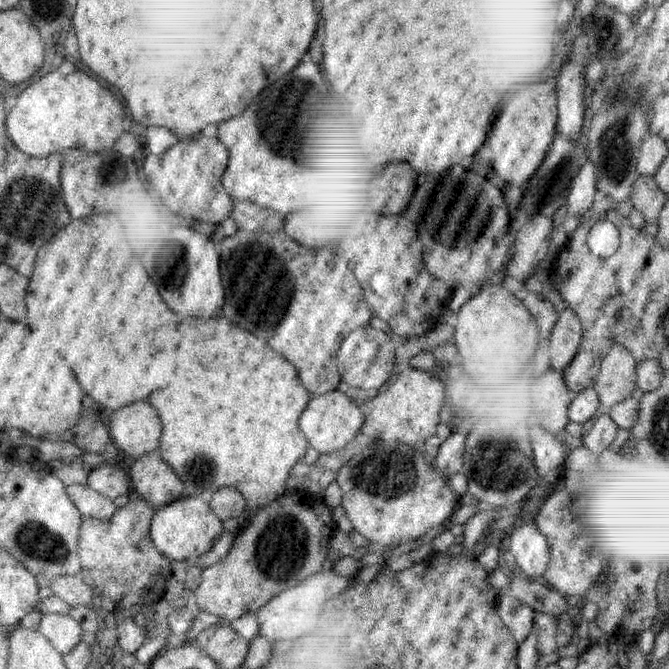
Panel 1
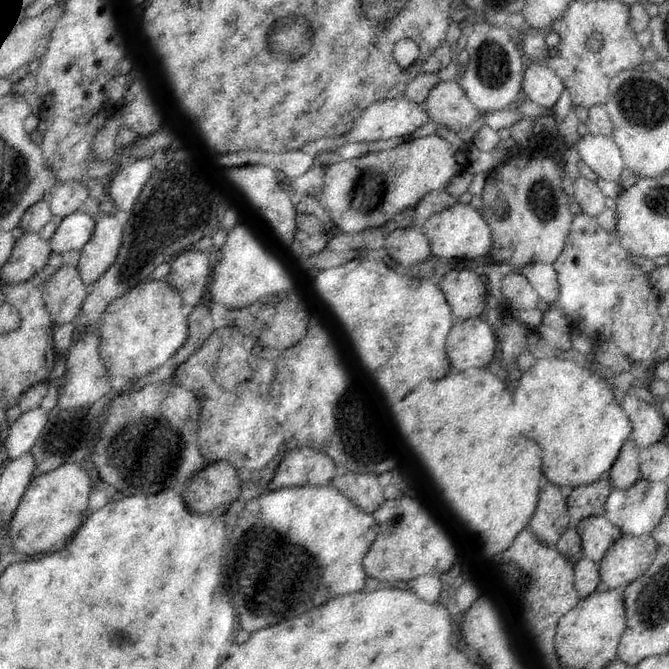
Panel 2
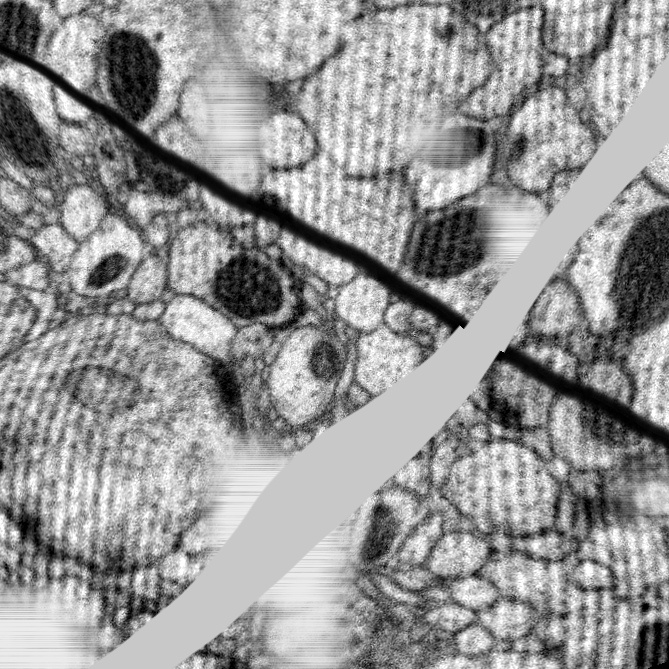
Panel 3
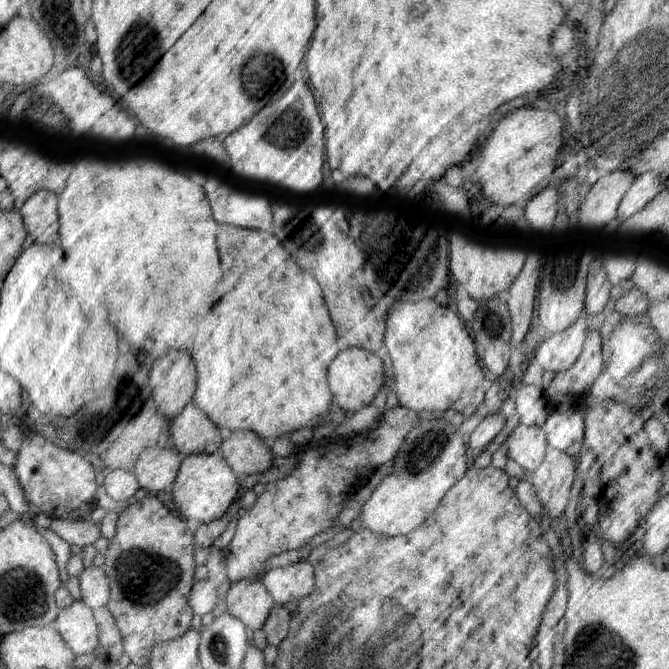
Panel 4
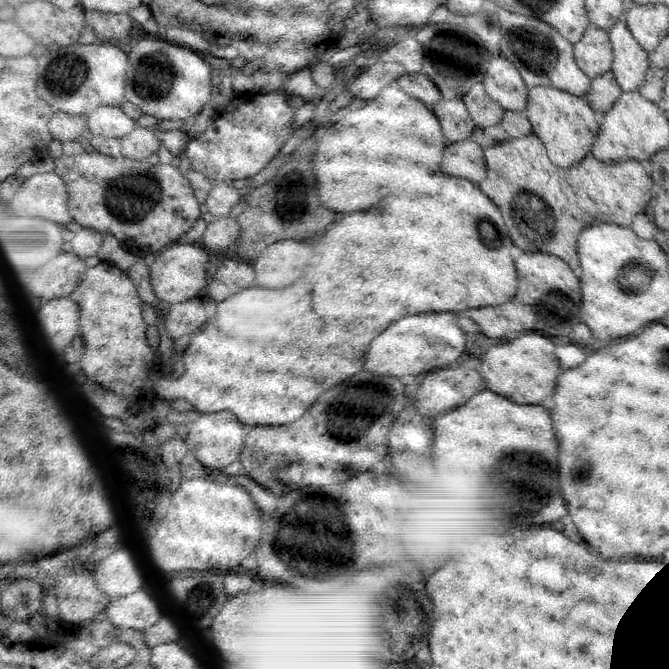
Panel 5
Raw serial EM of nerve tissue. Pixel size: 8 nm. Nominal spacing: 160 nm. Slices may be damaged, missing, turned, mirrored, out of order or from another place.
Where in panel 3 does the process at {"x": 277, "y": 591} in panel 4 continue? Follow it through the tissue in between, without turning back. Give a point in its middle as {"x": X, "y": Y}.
{"x": 187, "y": 319}

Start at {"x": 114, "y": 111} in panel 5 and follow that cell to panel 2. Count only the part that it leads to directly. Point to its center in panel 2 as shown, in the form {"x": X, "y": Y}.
{"x": 600, "y": 152}

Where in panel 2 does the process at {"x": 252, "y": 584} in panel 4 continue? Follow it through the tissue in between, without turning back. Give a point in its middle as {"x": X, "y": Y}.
{"x": 449, "y": 106}

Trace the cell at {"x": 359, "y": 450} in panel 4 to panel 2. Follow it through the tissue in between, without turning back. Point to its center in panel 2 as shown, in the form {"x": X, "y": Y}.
{"x": 364, "y": 192}

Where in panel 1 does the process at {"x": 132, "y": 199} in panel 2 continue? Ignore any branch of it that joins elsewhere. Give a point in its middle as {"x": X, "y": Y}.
{"x": 548, "y": 453}

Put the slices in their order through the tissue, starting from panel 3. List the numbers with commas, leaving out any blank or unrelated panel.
3, 1, 2, 5, 4

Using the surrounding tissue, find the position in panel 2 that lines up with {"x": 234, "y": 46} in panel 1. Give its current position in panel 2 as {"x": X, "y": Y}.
{"x": 311, "y": 666}

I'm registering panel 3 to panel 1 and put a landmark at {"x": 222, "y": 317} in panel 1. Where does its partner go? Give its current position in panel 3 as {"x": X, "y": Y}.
{"x": 418, "y": 211}

